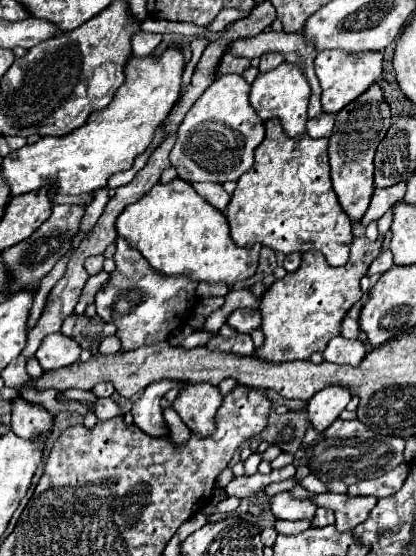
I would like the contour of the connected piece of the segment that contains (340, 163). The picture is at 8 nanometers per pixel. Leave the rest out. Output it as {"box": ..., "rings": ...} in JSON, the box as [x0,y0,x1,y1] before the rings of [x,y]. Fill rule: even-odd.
{"box":[328,83,392,221],"rings":[[[376,83],[372,85],[372,89],[362,93],[362,97],[354,101],[354,105],[346,105],[346,109],[342,109],[342,113],[336,115],[336,127],[328,145],[330,167],[332,167],[332,187],[350,221],[360,221],[368,211],[368,205],[374,193],[372,159],[378,143],[382,141],[390,125],[392,125],[390,107],[384,101],[384,95]],[[364,143],[370,143],[370,145],[364,145]]]}

